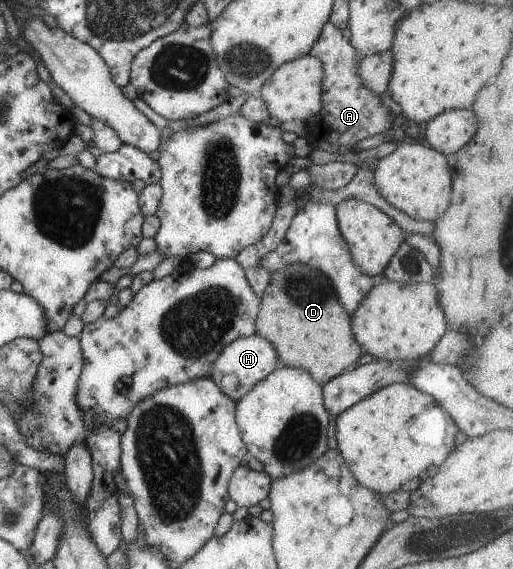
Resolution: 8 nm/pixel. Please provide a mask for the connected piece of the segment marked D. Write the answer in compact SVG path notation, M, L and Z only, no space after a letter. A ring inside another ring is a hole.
M289 264L274 272L260 303L256 333L273 344L280 365L307 370L323 385L366 359L355 340L351 318L337 300L331 278L321 270L305 264Z

